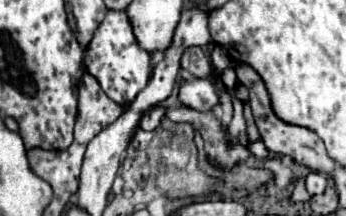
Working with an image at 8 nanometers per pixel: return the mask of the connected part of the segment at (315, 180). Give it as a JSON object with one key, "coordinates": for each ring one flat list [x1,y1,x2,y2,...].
{"coordinates":[[311,171,311,173,305,177,305,185,307,185,307,191,309,191,309,195,323,193,323,191,325,191,325,187,327,187,327,177,325,177,323,173]]}

